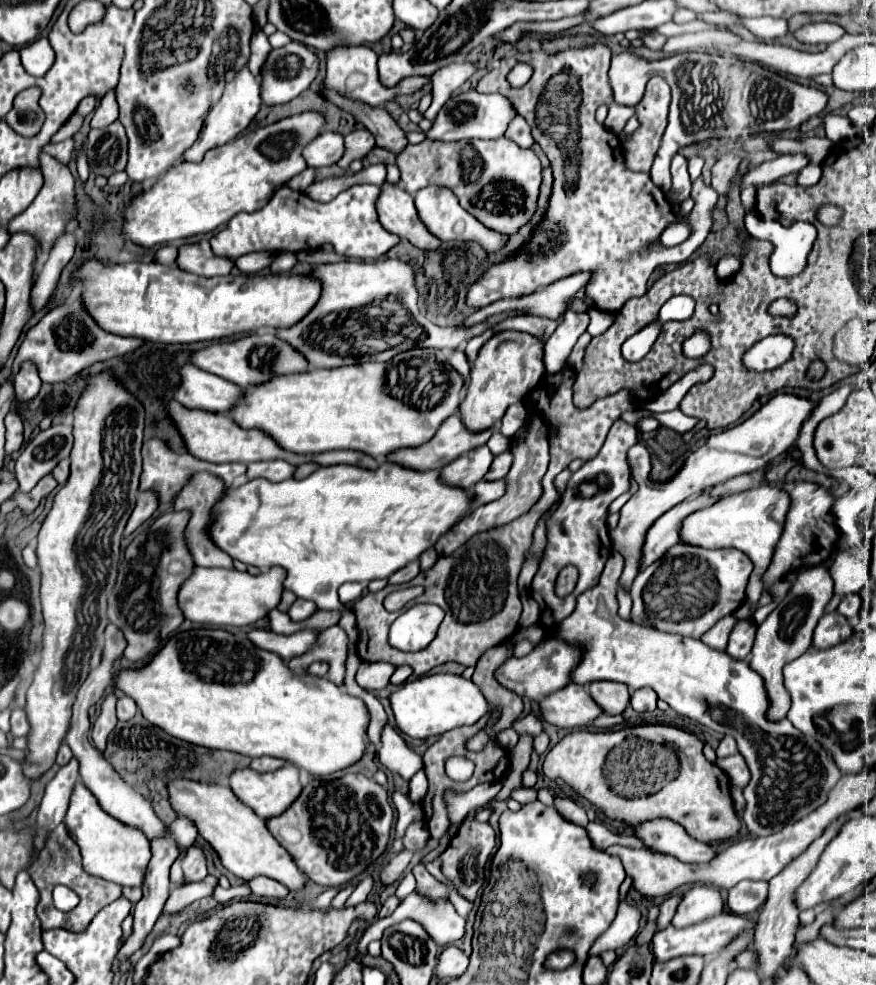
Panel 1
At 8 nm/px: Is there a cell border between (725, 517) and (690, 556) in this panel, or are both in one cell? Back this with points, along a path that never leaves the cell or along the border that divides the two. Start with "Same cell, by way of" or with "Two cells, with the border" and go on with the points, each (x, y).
Two cells, with the border (679, 542), (706, 549), (734, 548), (745, 553), (754, 564), (753, 574), (751, 574), (748, 581), (746, 600)

